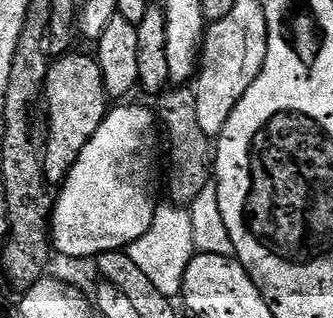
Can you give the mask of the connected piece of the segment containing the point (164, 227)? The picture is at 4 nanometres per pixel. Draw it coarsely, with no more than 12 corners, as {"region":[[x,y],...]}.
{"region":[[158,206],[127,249],[155,289],[176,300],[195,254],[188,210]]}

